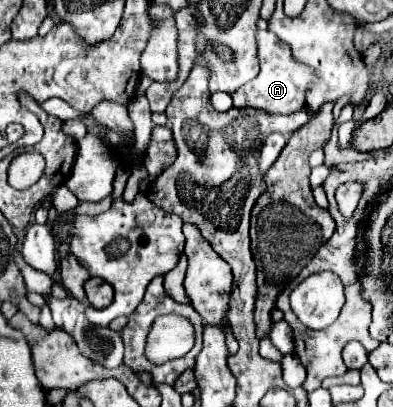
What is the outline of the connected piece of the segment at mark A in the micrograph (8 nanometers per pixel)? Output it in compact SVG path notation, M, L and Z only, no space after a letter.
M257 31L257 51L259 51L257 55L259 55L261 71L253 81L239 87L231 95L233 105L239 109L253 107L253 109L261 109L267 113L283 113L283 115L289 115L301 109L305 105L305 87L313 79L311 69L297 63L291 57L291 49L285 43L281 43L271 31Z

